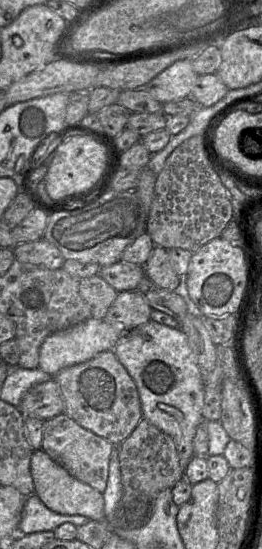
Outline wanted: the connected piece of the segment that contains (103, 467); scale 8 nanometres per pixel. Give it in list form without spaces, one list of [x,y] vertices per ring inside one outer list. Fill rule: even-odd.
[[[65,413],[44,421],[41,450],[73,477],[103,493],[107,486],[110,456],[114,444],[83,428]]]

